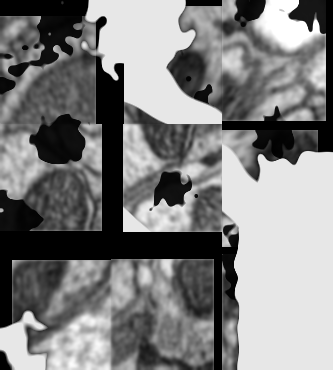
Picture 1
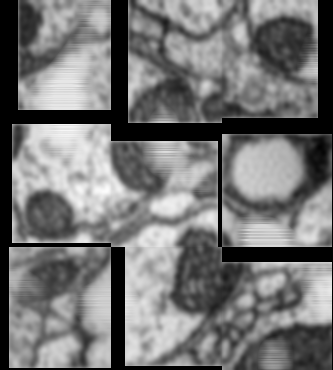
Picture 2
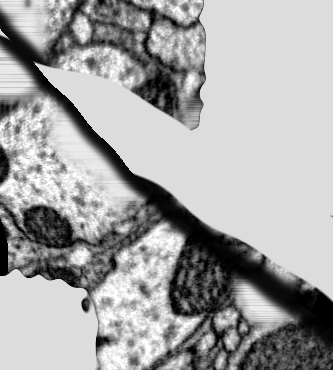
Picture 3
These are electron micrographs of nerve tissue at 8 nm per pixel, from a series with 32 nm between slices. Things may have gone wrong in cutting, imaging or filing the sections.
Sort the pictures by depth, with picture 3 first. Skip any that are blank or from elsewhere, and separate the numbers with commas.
3, 2, 1

